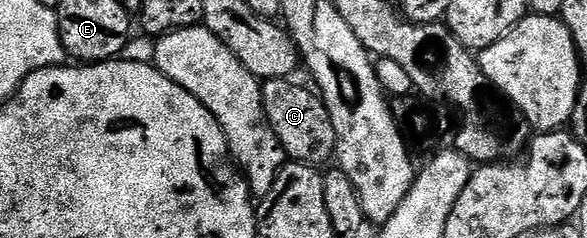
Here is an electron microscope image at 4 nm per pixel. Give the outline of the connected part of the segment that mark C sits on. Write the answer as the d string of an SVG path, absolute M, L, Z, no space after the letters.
M267 78L262 82L264 112L272 124L272 132L276 132L284 148L287 159L321 167L322 162L329 158L331 161L335 157L338 148L336 128L332 128L332 116L328 116L328 108L322 103L321 97L309 85L301 86L294 81L290 78Z

